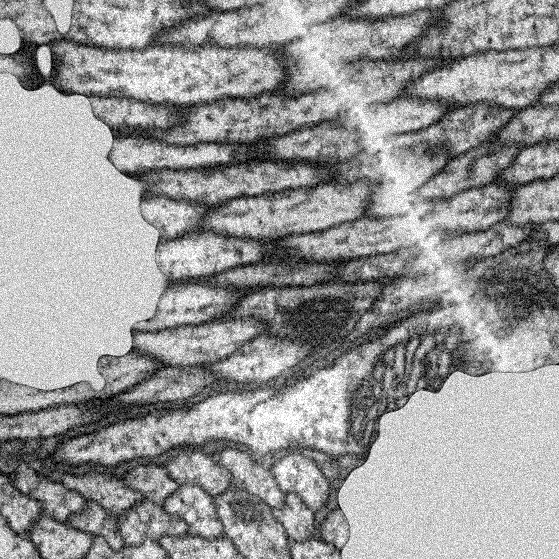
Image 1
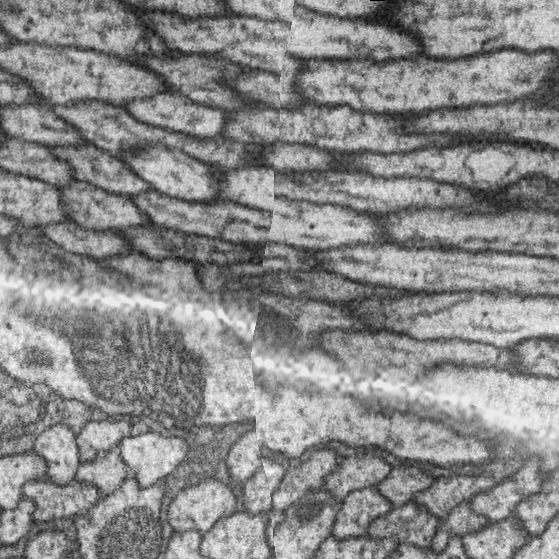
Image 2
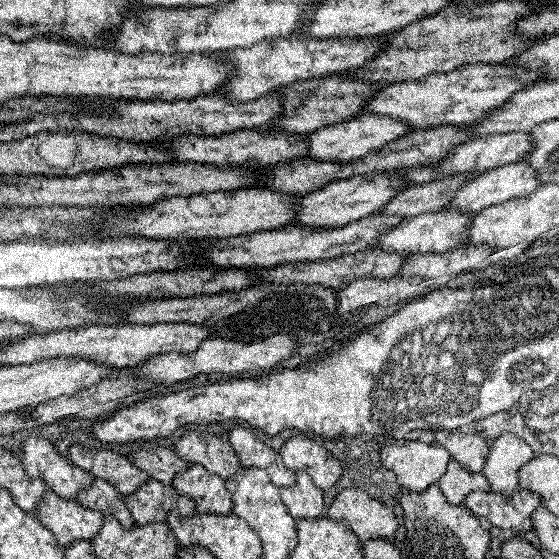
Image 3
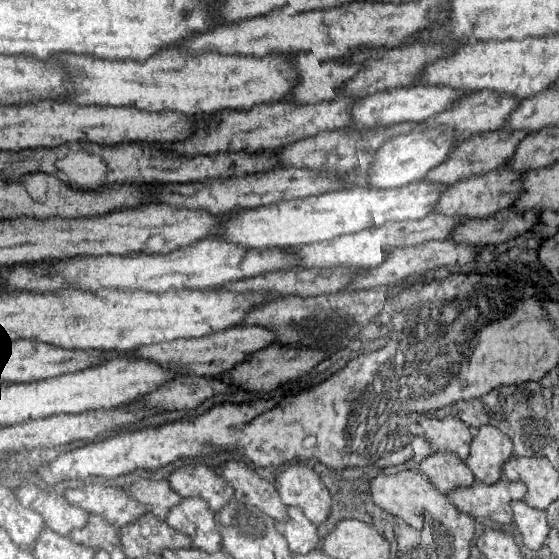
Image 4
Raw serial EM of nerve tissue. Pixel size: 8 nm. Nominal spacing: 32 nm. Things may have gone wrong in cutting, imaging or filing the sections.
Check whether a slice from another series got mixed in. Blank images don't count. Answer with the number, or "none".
none

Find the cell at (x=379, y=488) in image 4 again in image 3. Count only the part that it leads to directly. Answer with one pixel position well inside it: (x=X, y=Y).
(x=418, y=466)

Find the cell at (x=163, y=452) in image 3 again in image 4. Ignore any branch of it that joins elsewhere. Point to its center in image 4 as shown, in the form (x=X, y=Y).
(x=157, y=497)

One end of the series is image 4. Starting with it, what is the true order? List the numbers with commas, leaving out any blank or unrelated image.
4, 1, 2, 3

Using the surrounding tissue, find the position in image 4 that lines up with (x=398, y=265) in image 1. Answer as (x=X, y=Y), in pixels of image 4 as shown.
(x=387, y=238)

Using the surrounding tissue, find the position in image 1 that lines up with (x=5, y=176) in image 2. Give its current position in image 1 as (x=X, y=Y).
(x=558, y=180)

